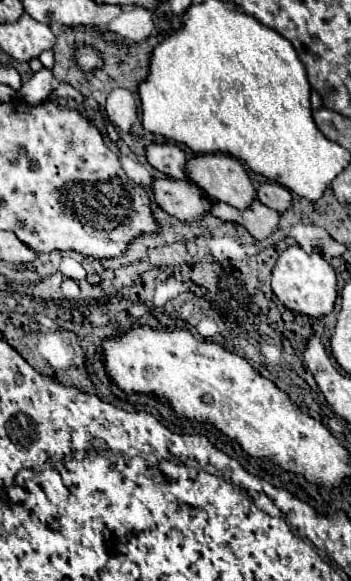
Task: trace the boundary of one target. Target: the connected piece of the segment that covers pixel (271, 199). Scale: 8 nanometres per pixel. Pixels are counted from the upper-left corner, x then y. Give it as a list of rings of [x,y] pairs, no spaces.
[[[275,182],[261,184],[261,186],[257,188],[257,198],[259,198],[265,206],[269,206],[269,208],[273,208],[273,210],[277,210],[277,212],[285,212],[285,210],[291,208],[291,192],[289,192],[285,186],[275,184]]]

